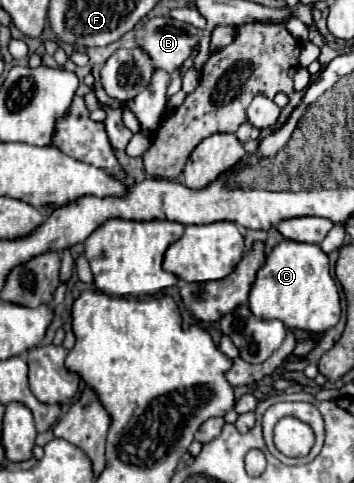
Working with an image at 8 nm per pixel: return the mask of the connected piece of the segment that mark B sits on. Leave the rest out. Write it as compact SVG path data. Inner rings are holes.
M152 17L136 33L136 45L150 55L156 69L172 73L188 59L200 35L202 31L188 23L172 17Z

